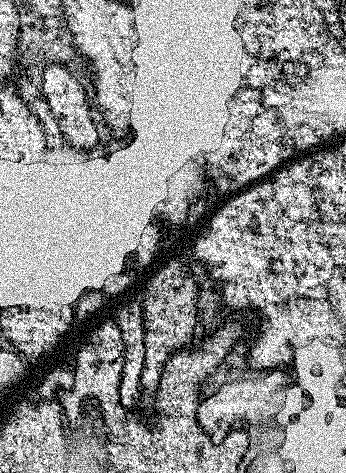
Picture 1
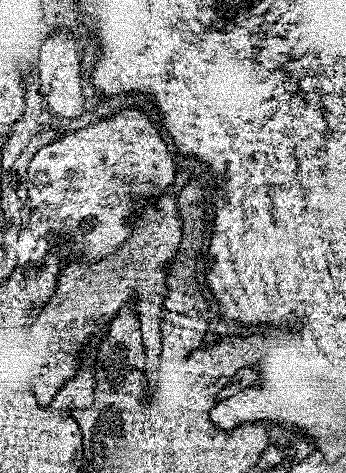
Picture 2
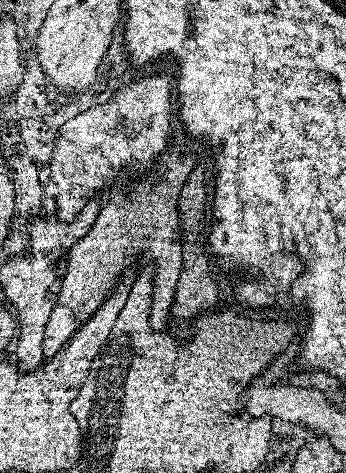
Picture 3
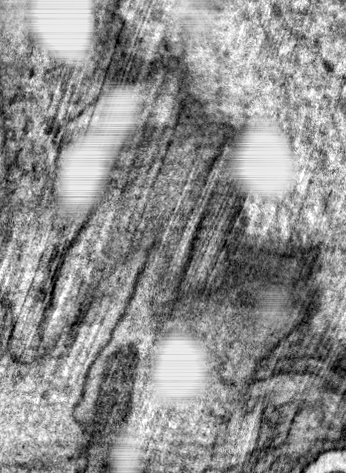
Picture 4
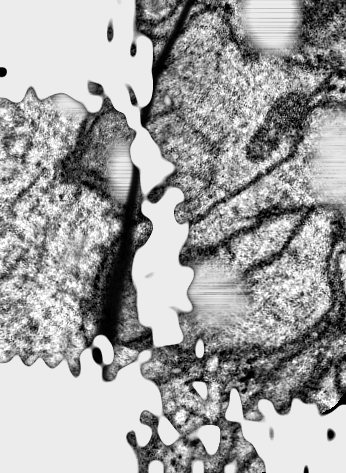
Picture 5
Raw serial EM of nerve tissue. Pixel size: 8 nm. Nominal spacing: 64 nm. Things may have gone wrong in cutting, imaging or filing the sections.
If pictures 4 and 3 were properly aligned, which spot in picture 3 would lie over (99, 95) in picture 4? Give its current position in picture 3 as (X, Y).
(104, 92)

